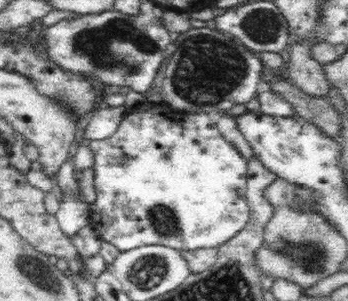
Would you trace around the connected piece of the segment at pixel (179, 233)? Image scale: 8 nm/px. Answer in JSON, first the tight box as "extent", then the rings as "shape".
{"extent":[86,102,250,251],"shape":[[[151,102],[128,111],[111,136],[90,140],[86,145],[93,155],[90,168],[95,190],[89,225],[99,238],[120,251],[151,245],[193,251],[218,248],[241,232],[250,217],[246,197],[248,164],[217,129],[217,117],[209,113],[175,110],[163,102]]]}

